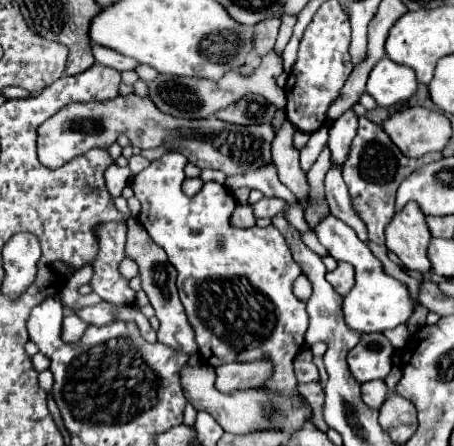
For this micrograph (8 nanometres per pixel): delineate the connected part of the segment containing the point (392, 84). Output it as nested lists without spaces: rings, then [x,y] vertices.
[[[383,57],[371,71],[367,79],[367,93],[377,101],[377,105],[389,107],[399,101],[407,101],[417,89],[413,69],[393,63]]]

